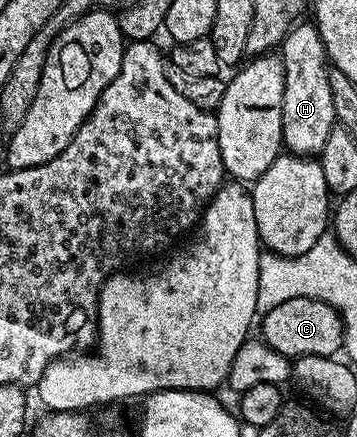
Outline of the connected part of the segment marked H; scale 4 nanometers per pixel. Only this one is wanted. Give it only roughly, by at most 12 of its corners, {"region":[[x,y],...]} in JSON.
{"region":[[316,22],[281,43],[286,152],[320,156],[338,126]]}

